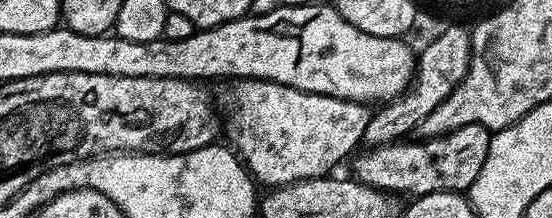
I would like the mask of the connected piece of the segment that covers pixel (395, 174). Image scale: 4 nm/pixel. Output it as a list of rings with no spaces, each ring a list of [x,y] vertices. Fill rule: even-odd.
[[[470,124],[444,136],[407,138],[380,148],[363,150],[354,157],[354,175],[361,184],[368,184],[370,188],[398,194],[403,198],[418,198],[434,192],[463,194],[470,189],[477,174],[481,174],[481,166],[485,166],[485,154],[489,154],[492,135],[492,129],[480,124]]]

